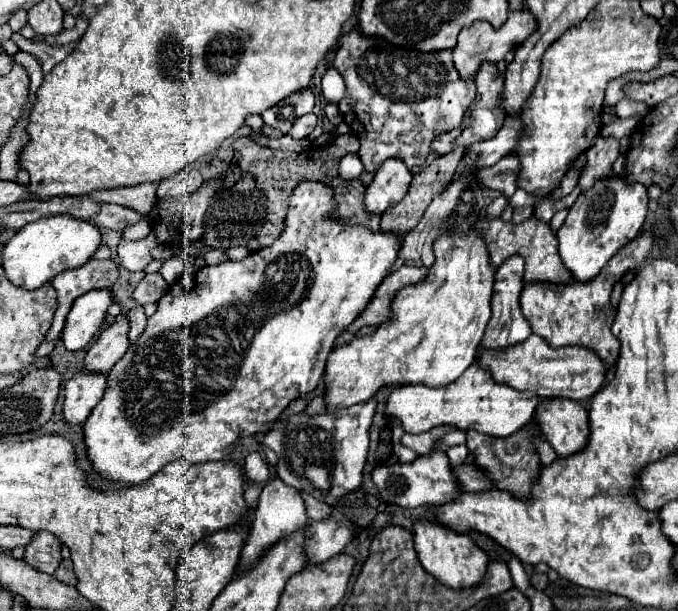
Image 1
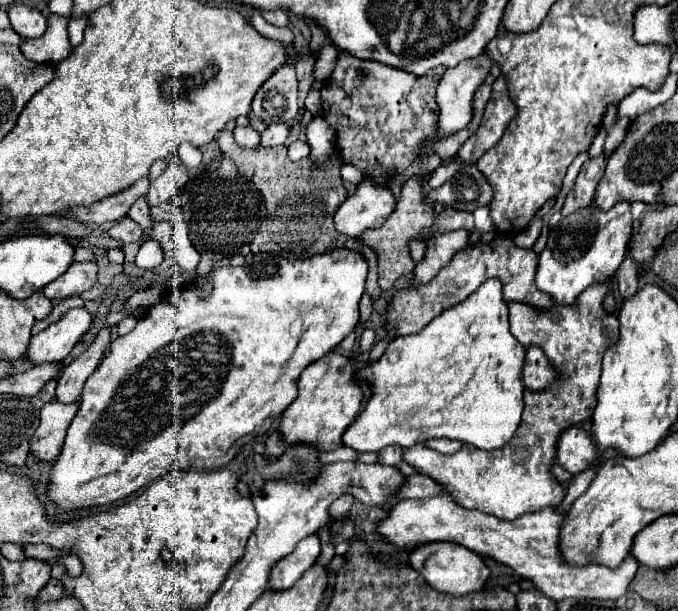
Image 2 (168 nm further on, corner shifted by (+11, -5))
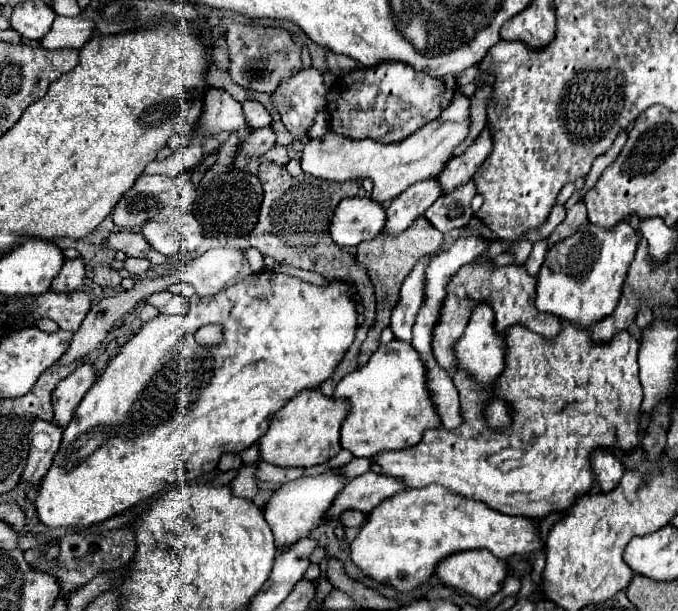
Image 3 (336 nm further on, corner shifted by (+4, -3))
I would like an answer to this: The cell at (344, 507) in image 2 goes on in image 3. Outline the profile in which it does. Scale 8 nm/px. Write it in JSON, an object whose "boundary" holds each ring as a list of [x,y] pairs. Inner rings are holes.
{"boundary":[[[347,510],[347,512],[343,512],[343,516],[339,520],[345,526],[361,526],[365,522],[365,514],[359,510]]]}

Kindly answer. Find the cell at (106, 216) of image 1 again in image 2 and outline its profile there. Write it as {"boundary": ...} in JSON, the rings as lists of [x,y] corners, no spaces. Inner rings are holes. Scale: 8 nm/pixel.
{"boundary":[[[122,218],[120,222],[116,222],[110,230],[110,236],[112,238],[116,238],[116,240],[120,240],[120,242],[124,242],[124,244],[130,244],[130,242],[140,242],[140,238],[142,238],[142,242],[144,242],[144,230],[132,220],[132,218]]]}

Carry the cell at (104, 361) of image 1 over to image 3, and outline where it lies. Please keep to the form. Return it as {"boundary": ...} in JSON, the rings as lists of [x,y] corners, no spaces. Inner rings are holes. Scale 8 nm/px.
{"boundary":[[[83,362],[63,382],[57,384],[53,392],[53,410],[55,410],[55,422],[59,426],[65,428],[69,424],[75,408],[79,406],[87,390],[93,386],[95,378],[97,378],[95,364]]]}

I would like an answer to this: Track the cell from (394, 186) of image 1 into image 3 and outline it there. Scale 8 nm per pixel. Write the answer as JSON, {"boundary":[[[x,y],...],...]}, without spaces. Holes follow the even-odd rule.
{"boundary":[[[345,198],[331,220],[331,238],[339,246],[357,246],[383,232],[387,222],[385,208],[371,198]]]}

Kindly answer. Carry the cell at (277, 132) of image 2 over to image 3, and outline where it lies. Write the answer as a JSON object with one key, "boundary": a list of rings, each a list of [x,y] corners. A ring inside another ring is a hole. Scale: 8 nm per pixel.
{"boundary":[[[267,126],[261,130],[253,130],[241,148],[243,148],[245,156],[253,158],[253,156],[261,156],[263,152],[271,150],[273,146],[275,146],[275,130],[273,130],[273,126]]]}

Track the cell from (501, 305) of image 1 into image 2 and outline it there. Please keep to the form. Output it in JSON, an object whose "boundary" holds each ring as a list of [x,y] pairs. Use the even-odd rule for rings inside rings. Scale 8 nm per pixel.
{"boundary":[[[496,278],[484,282],[464,302],[444,310],[422,332],[398,336],[388,344],[380,360],[354,372],[356,382],[366,382],[370,400],[358,418],[342,434],[344,446],[356,452],[378,452],[390,444],[408,448],[430,438],[452,438],[472,444],[480,450],[504,446],[516,432],[522,416],[522,364],[524,348],[508,330],[508,304],[502,298],[502,286]]]}

